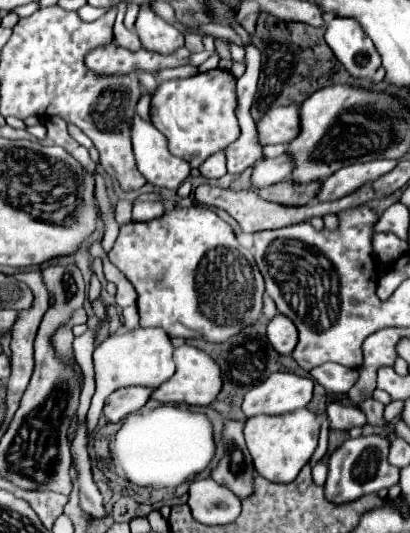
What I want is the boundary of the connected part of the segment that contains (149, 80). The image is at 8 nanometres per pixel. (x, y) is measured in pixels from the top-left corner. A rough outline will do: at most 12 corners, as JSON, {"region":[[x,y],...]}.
{"region":[[136,72],[144,90],[152,95],[158,87],[155,76]]}

